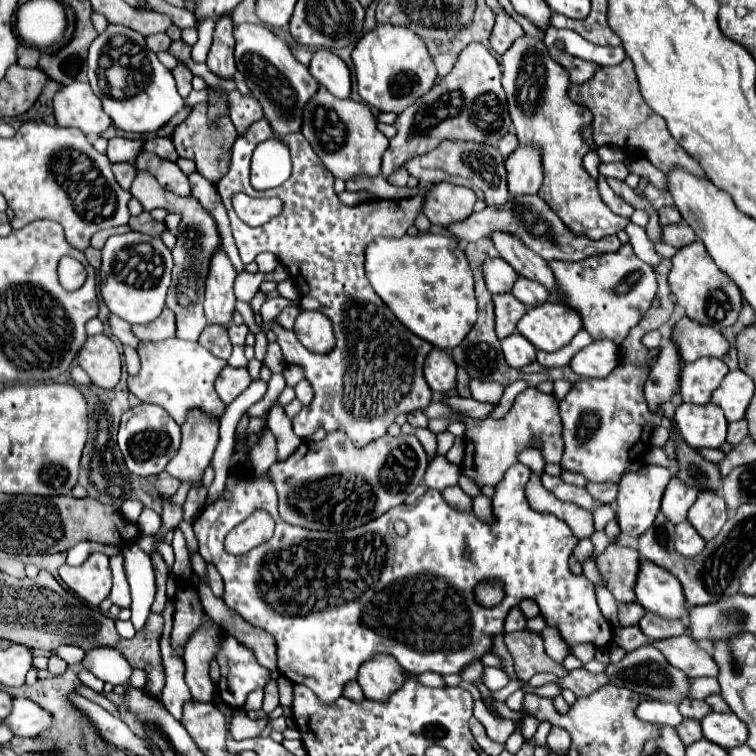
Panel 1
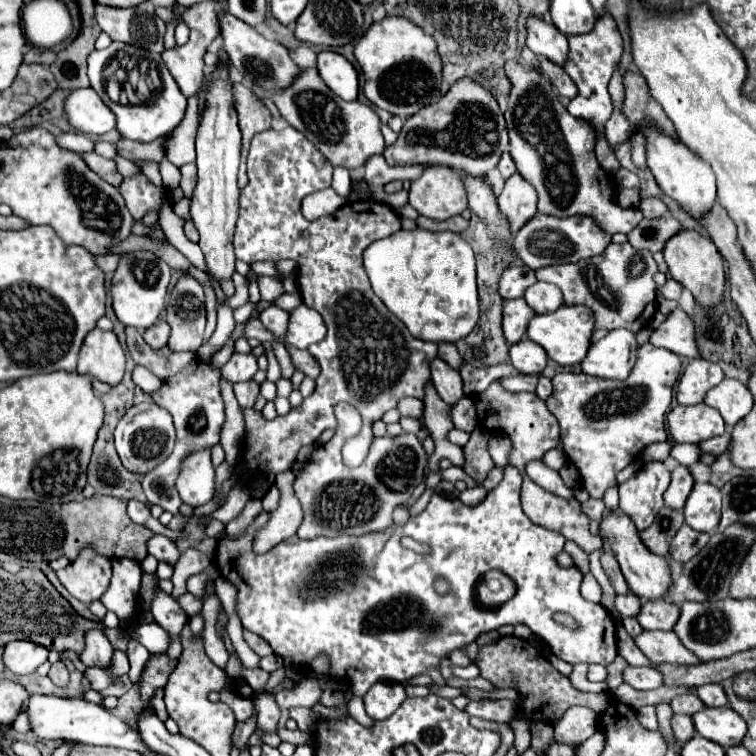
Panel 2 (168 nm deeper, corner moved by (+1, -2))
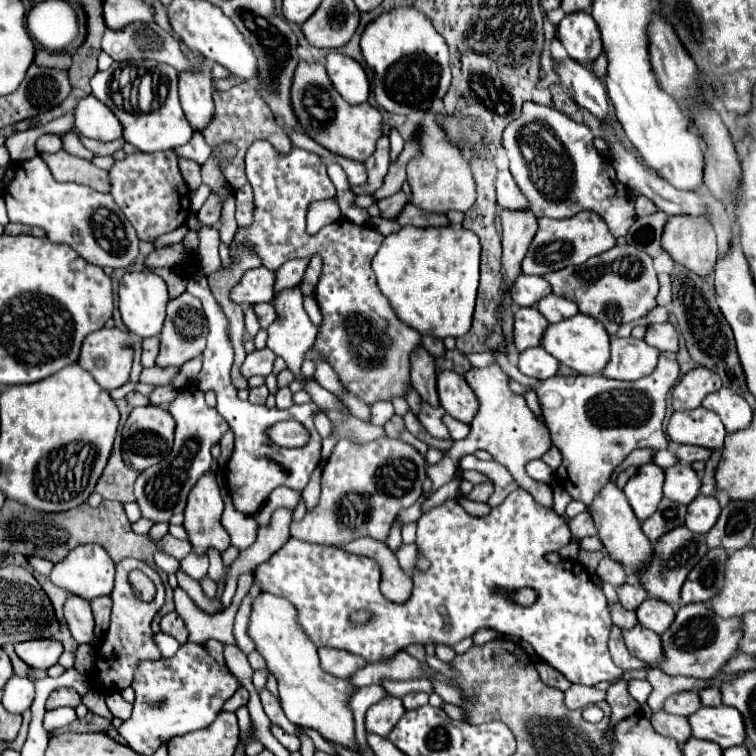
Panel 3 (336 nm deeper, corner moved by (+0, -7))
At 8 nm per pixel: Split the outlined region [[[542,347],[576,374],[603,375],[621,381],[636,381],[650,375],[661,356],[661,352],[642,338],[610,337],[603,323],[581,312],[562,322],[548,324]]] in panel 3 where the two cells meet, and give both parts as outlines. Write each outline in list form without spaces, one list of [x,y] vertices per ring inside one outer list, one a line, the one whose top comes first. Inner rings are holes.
[[[579,312],[562,322],[548,324],[543,335],[542,347],[560,364],[570,367],[576,374],[602,375],[610,358],[610,340],[611,337],[603,323]]]
[[[611,337],[610,358],[602,375],[608,379],[636,381],[653,372],[660,356],[661,352],[642,338]]]

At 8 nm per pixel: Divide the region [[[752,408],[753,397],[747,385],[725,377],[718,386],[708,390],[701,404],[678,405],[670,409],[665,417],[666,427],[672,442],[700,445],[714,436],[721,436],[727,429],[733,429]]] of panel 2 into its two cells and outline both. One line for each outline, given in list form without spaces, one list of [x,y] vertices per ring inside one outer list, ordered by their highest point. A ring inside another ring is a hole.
[[[725,377],[718,386],[708,390],[704,403],[720,412],[727,429],[733,429],[753,408],[752,393],[747,385]]]
[[[704,401],[701,404],[675,406],[667,412],[665,421],[670,440],[676,443],[700,445],[727,432],[720,412]]]

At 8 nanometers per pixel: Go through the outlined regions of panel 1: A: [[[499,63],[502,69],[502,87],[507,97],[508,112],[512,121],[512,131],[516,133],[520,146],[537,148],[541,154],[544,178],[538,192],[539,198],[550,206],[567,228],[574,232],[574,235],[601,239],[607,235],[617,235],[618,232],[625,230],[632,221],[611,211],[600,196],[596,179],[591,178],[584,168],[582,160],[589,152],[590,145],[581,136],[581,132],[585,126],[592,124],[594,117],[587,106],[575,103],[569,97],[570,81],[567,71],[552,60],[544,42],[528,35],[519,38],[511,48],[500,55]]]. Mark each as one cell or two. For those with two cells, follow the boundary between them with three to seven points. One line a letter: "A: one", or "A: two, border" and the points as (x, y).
A: one

